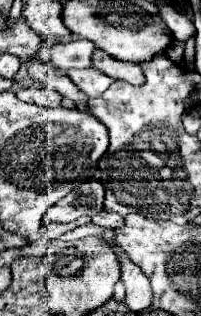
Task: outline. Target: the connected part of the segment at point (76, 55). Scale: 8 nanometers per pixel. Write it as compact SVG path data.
M78 39L78 41L72 41L72 43L66 43L66 45L46 45L42 43L40 45L40 51L38 51L38 57L42 61L48 61L52 63L56 69L72 69L72 67L90 67L90 57L92 57L92 51L94 51L94 43L88 43L86 39Z

